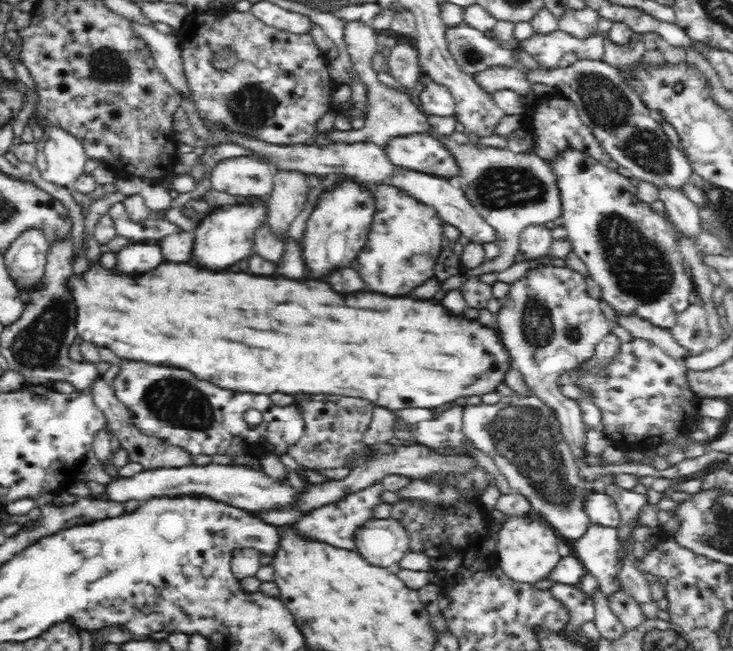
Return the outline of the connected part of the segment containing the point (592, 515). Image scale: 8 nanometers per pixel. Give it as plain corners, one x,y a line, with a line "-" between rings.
591,489
582,498
582,511
590,519
591,524
600,526
618,526
619,514
615,500
604,492

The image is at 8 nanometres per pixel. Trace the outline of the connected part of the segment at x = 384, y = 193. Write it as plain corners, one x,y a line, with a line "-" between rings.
374,186
377,209
364,248
350,265
360,272
372,292
404,296
420,282
434,277
434,264
442,251
442,220
430,206
418,202
392,186

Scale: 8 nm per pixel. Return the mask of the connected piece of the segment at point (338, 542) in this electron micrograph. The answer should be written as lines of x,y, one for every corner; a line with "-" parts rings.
376,480
370,486
364,486
356,492
348,492
336,502
322,504
318,508
311,509
308,513
301,515
296,522
297,527
302,534
310,538
317,538
324,542
329,542
334,546
346,548
348,550
357,550
356,535
364,523
373,521
374,508
382,504
382,494
385,488
381,480

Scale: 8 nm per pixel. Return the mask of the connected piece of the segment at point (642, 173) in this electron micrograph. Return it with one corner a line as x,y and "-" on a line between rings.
578,59
571,65
561,68
535,70
527,74
530,83
539,82
554,87
558,94
566,99
572,100
577,109
577,114
585,126
589,127
596,143
606,155
615,161
619,167
628,170
629,178
647,182
659,190
670,188
676,191
685,192
691,186
693,171
684,154
672,146
669,138
665,135
659,125
657,116
651,113
642,100
639,100
636,93
628,87
626,81
622,80
622,75
616,68
610,66
602,60

